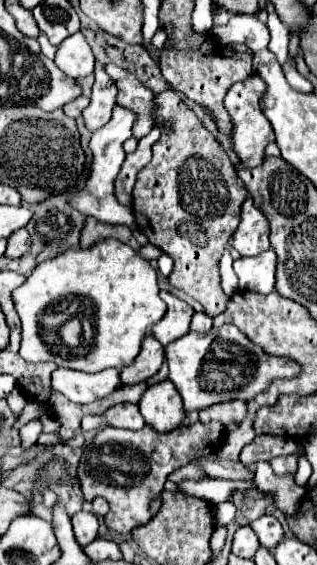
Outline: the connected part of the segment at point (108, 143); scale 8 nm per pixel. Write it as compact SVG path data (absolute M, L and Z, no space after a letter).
M114 106L112 110L112 118L110 122L106 122L102 128L98 128L94 134L92 134L92 140L90 140L90 148L92 148L92 154L94 154L94 160L92 160L92 172L90 172L90 178L88 178L88 184L82 192L76 194L76 198L70 202L76 210L84 212L86 216L92 216L96 218L98 222L104 222L104 224L122 224L122 226L134 226L134 214L132 214L132 208L128 206L122 206L118 200L116 200L116 194L114 194L114 178L118 176L120 172L120 166L124 162L124 148L122 144L134 136L132 128L136 124L138 116L136 112L124 108L124 106Z

